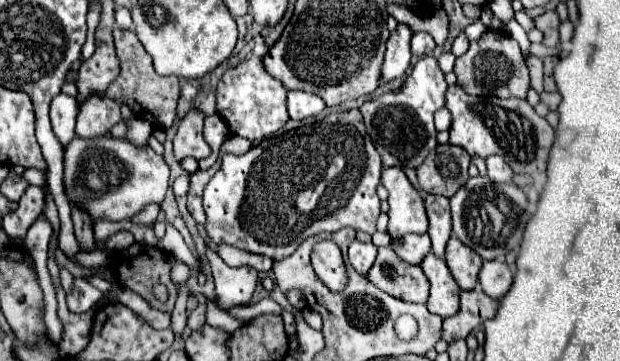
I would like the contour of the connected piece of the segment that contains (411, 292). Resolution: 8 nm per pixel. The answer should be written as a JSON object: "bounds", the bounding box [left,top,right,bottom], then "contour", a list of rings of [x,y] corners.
{"bounds":[368,248,430,304],"contour":[[[378,248],[378,256],[374,266],[370,268],[368,280],[382,292],[406,302],[424,304],[428,300],[430,282],[424,276],[422,268],[406,264],[402,258],[396,256],[392,248]]]}

